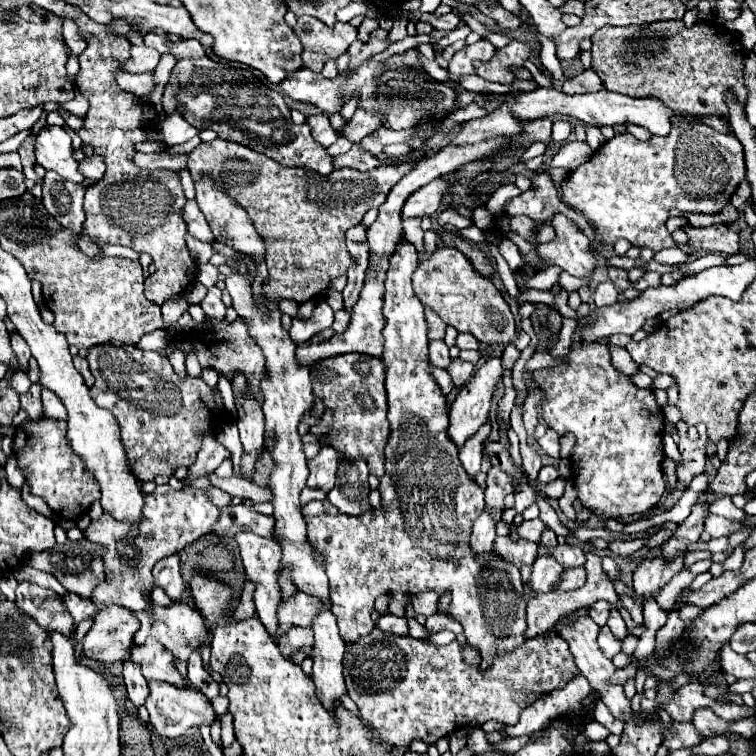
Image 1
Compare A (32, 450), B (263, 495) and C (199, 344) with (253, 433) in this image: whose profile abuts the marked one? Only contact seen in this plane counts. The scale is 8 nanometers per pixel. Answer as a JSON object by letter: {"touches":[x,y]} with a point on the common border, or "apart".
{"A":"apart","B":{"touches":[246,479]},"C":{"touches":[246,386]}}

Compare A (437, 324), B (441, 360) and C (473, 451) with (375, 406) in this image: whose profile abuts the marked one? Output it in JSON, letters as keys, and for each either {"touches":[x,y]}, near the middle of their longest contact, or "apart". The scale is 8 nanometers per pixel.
{"A":"apart","B":"apart","C":"apart"}

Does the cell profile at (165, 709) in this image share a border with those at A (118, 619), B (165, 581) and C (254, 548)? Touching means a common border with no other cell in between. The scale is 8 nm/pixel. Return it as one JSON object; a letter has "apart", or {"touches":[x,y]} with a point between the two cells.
{"A":"apart","B":"apart","C":"apart"}

